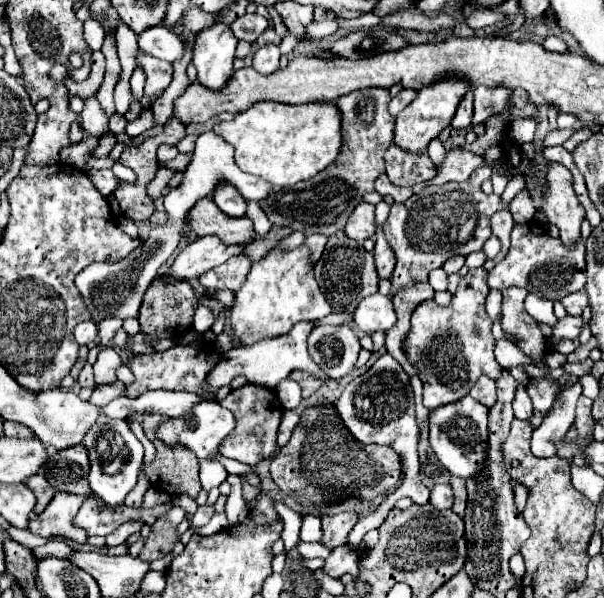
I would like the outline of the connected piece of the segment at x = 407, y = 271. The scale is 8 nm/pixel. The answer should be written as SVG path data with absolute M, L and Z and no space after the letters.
M491 166L477 168L465 182L447 182L441 186L427 186L419 194L413 194L403 204L393 204L387 222L383 224L385 238L397 256L397 266L391 276L391 294L419 282L429 282L429 272L441 268L447 258L461 254L467 256L483 248L483 242L491 236L491 216L497 210L509 208L501 196L485 194L481 190L481 174L491 174Z

